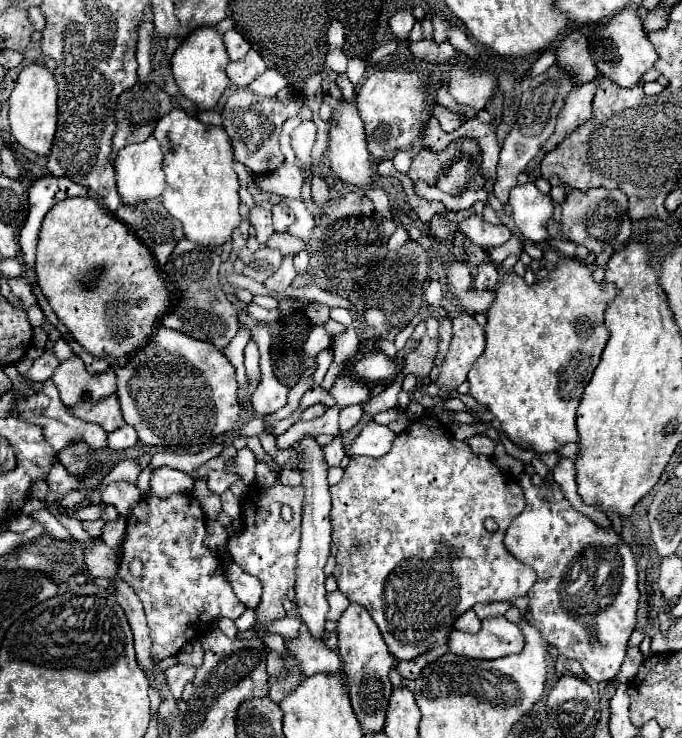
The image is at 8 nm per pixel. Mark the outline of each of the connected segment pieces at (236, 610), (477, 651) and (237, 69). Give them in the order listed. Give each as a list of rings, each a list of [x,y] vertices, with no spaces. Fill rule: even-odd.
[[[175,493],[167,499],[157,499],[157,497],[143,497],[139,501],[139,505],[131,511],[131,515],[127,517],[127,533],[125,533],[125,541],[123,541],[123,555],[121,555],[121,563],[119,563],[119,571],[117,575],[129,583],[133,587],[133,591],[139,595],[141,603],[145,605],[145,615],[147,615],[147,625],[151,629],[151,651],[155,655],[155,659],[165,659],[171,655],[177,655],[179,649],[183,645],[187,645],[193,639],[201,639],[201,635],[205,635],[209,629],[209,623],[213,623],[219,617],[229,617],[229,619],[237,619],[247,607],[235,597],[231,585],[227,583],[227,577],[223,573],[223,565],[219,561],[219,557],[209,549],[209,545],[205,543],[207,539],[207,529],[205,529],[205,517],[201,511],[199,501],[191,495],[191,493]],[[139,557],[145,565],[143,575],[131,577],[127,565],[131,563],[131,559]]]
[[[505,617],[485,619],[479,633],[453,631],[449,651],[471,659],[499,659],[523,649],[521,629]]]
[[[249,51],[245,59],[241,59],[239,63],[229,63],[227,65],[227,77],[231,79],[233,85],[237,87],[247,87],[253,79],[257,79],[261,73],[265,73],[267,65],[261,59],[261,55],[257,51]]]

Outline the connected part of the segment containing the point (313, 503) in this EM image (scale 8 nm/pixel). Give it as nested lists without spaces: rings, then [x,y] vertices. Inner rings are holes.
[[[303,437],[301,447],[305,453],[303,465],[303,487],[305,487],[305,503],[303,503],[303,525],[301,525],[301,547],[297,555],[297,583],[295,583],[295,597],[301,621],[307,625],[309,635],[317,641],[323,641],[325,633],[325,615],[327,615],[327,599],[325,599],[325,573],[323,567],[329,557],[331,545],[331,495],[327,485],[327,463],[323,459],[323,451],[317,445],[315,437]]]

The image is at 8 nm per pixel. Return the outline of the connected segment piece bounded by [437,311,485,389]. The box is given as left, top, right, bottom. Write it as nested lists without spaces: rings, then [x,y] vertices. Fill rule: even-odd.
[[[461,313],[453,321],[453,339],[449,345],[449,353],[441,365],[441,373],[437,383],[445,389],[459,387],[475,363],[475,359],[485,349],[485,335],[483,327],[477,325],[477,321],[469,313]]]

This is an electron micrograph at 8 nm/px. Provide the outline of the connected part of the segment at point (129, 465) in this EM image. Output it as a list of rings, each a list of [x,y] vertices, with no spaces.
[[[125,459],[125,461],[119,461],[103,481],[107,485],[113,483],[113,481],[131,481],[131,483],[137,483],[139,475],[141,475],[141,465],[135,459]]]

